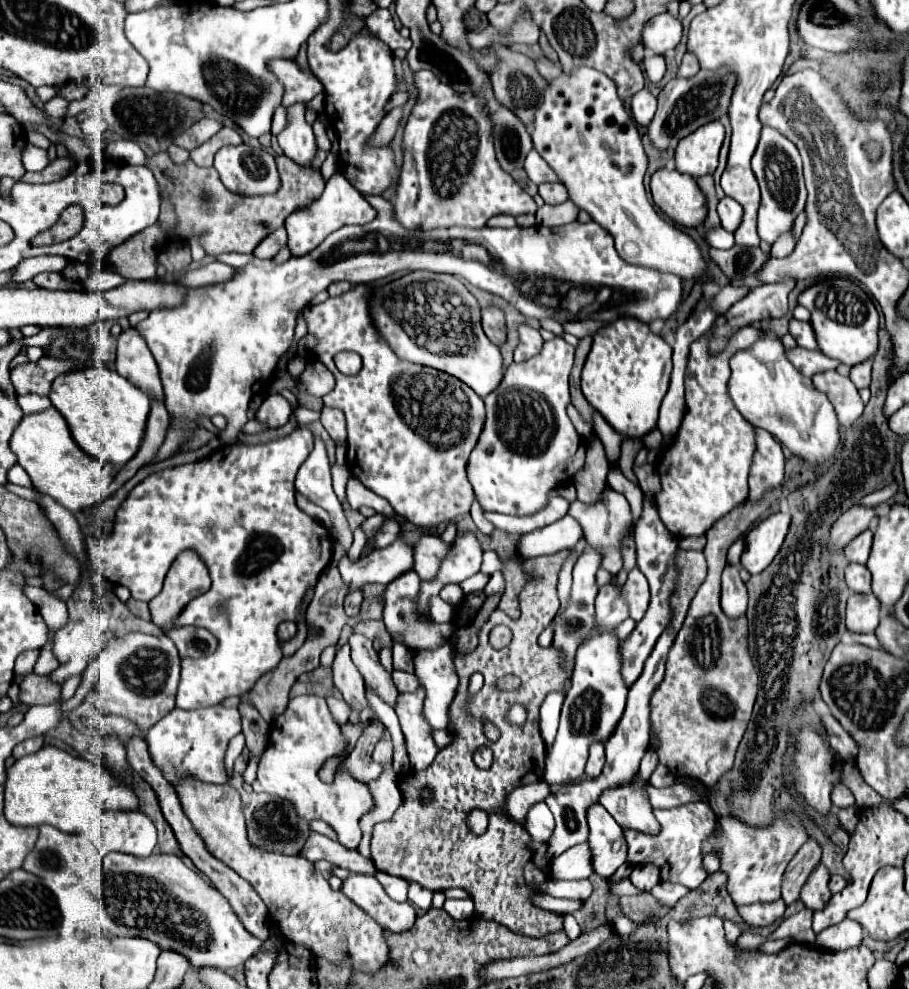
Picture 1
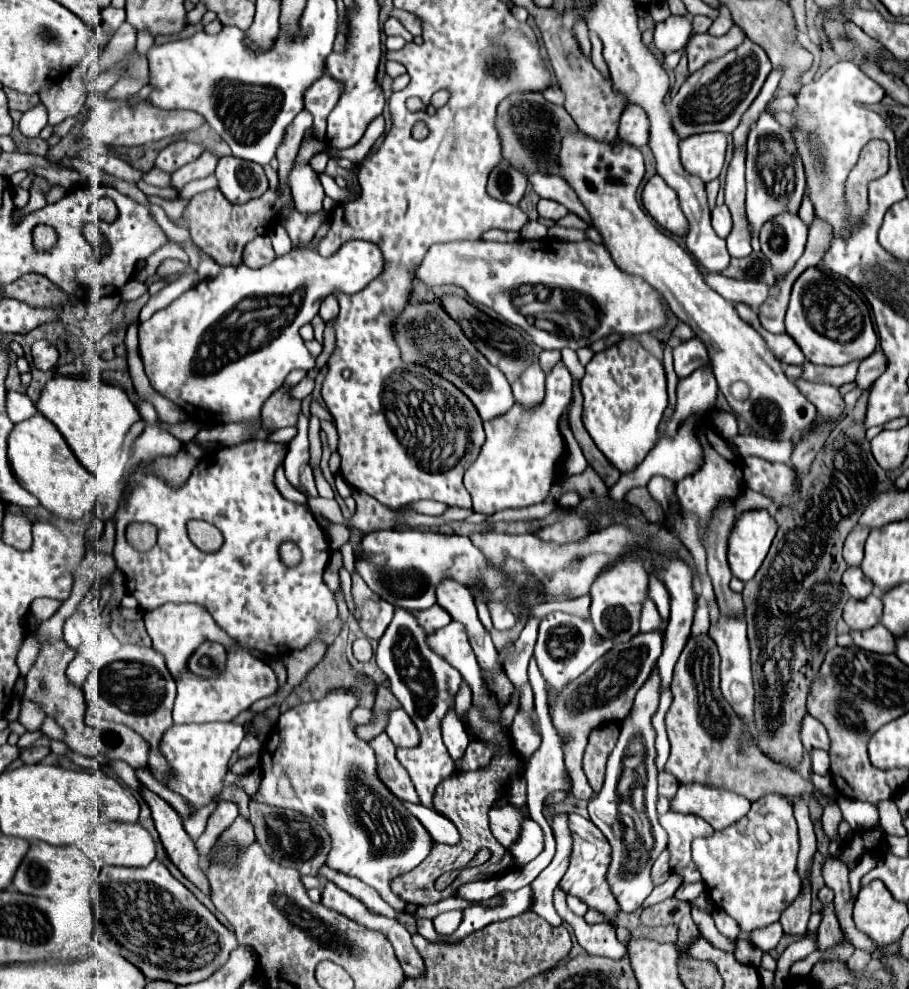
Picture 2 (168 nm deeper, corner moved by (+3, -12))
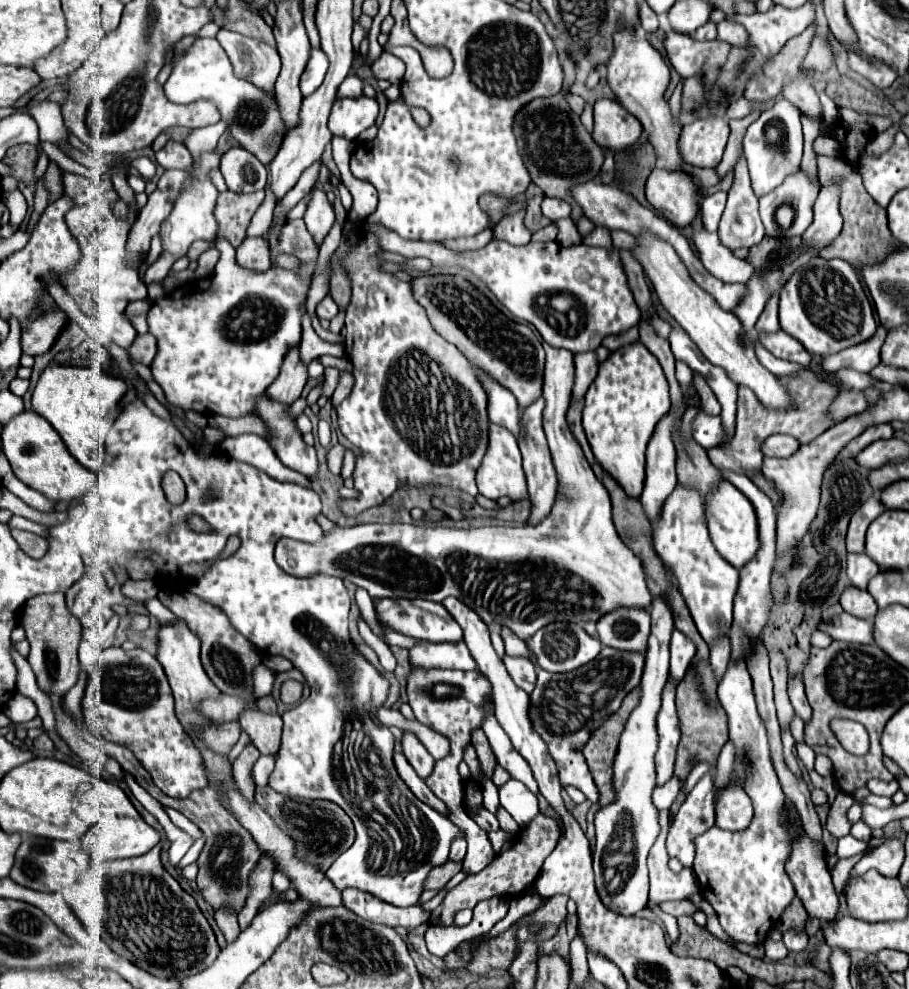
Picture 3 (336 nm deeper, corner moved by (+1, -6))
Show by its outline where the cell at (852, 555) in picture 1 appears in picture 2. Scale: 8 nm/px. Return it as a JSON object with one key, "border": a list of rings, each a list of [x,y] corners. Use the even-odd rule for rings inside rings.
{"border":[[[857,524],[847,540],[845,540],[845,548],[843,548],[843,556],[847,560],[849,566],[859,566],[861,560],[863,560],[863,546],[865,546],[865,540],[869,536],[869,528],[861,528],[861,524]]]}

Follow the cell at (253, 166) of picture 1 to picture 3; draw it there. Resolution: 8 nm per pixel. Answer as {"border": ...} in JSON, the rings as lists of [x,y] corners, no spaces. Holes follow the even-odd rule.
{"border":[[[231,148],[221,156],[221,172],[227,188],[237,194],[257,192],[267,186],[267,168],[243,148]]]}

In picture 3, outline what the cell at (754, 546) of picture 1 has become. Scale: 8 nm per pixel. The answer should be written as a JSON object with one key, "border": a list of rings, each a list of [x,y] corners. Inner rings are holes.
{"border":[[[721,482],[707,496],[707,526],[709,526],[709,534],[711,534],[711,540],[717,548],[717,552],[737,570],[743,568],[745,564],[749,564],[755,558],[757,550],[761,548],[755,508],[753,508],[751,500],[747,500],[747,496],[729,482]]]}

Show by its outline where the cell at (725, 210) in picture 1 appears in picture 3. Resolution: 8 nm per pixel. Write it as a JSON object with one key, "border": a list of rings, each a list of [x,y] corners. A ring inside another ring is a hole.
{"border":[[[715,192],[703,198],[701,210],[703,210],[703,224],[707,230],[713,230],[713,232],[717,230],[721,214],[725,210],[725,200],[727,200],[727,192]]]}

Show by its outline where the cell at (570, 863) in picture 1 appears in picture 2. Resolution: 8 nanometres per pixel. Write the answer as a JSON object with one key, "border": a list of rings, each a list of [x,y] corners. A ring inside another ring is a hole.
{"border":[[[555,890],[555,910],[557,914],[573,926],[575,934],[577,934],[577,940],[579,944],[583,946],[583,950],[587,954],[593,954],[593,956],[603,956],[603,958],[611,958],[611,960],[621,960],[623,956],[623,946],[621,942],[617,940],[615,936],[615,930],[607,924],[602,922],[595,924],[595,926],[589,926],[584,920],[584,917],[575,916],[567,904],[565,904],[565,892],[563,890]]]}

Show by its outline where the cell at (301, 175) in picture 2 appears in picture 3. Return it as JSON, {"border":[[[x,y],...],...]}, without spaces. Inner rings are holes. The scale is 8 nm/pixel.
{"border":[[[315,186],[311,190],[311,198],[309,198],[309,204],[307,204],[307,210],[305,210],[305,224],[315,238],[315,244],[323,242],[323,238],[331,230],[333,222],[335,222],[333,206],[329,204],[325,190]]]}

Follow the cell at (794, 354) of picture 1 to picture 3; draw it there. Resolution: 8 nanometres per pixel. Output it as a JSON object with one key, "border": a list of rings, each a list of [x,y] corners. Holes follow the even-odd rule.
{"border":[[[879,326],[875,338],[861,342],[859,346],[841,350],[839,354],[825,356],[821,360],[821,368],[827,370],[827,372],[835,372],[835,370],[841,370],[841,368],[851,368],[851,370],[857,370],[857,372],[869,372],[879,364],[879,350],[881,350],[885,336],[887,336],[887,330],[883,330]]]}

